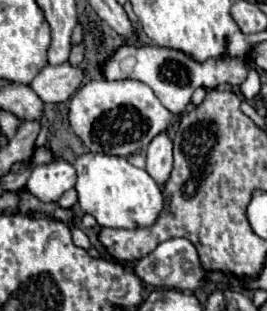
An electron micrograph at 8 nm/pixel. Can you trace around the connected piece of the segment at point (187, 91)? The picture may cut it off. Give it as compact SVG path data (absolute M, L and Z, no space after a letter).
M124 44L116 50L114 58L104 66L104 76L108 80L140 80L148 84L158 100L172 112L172 114L182 114L186 106L190 104L192 92L202 86L202 88L216 88L220 84L230 84L230 86L240 86L246 80L246 60L242 58L220 58L220 60L208 60L204 64L194 62L188 58L184 52L170 50L170 48L160 48L160 46L130 46Z

